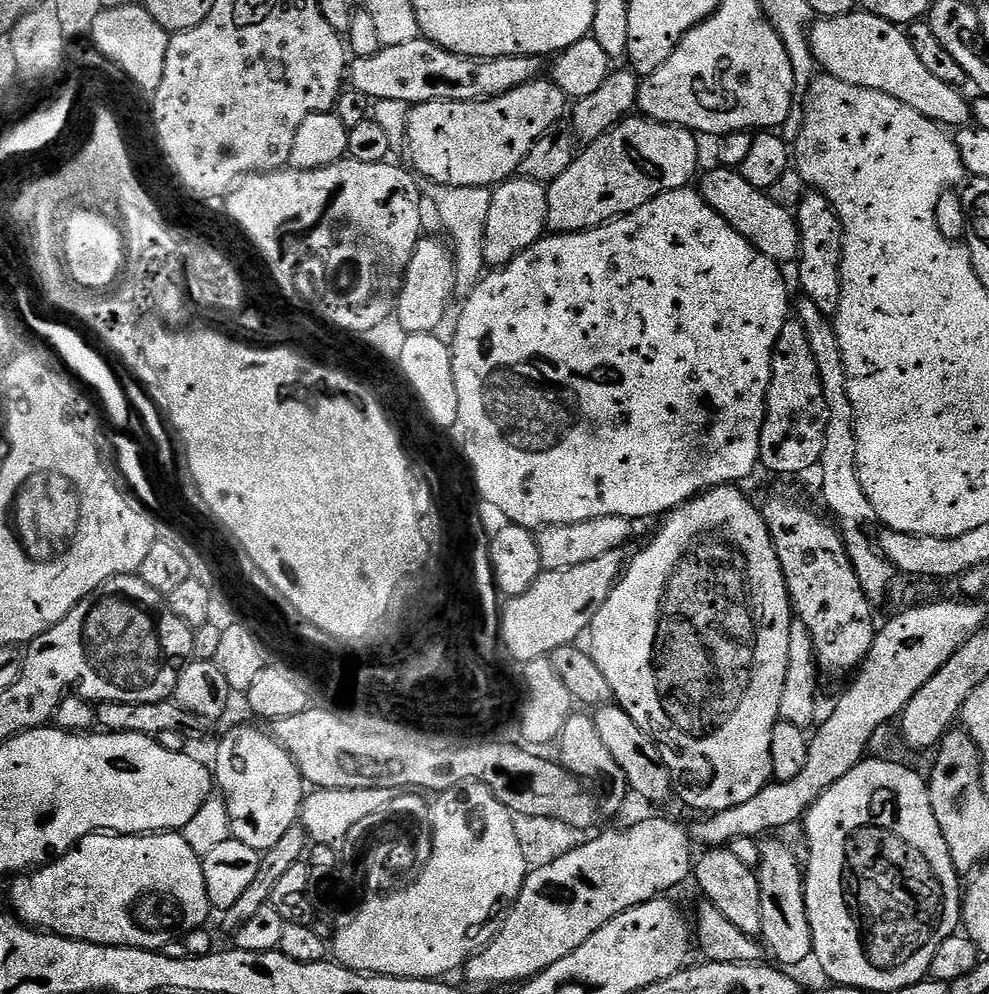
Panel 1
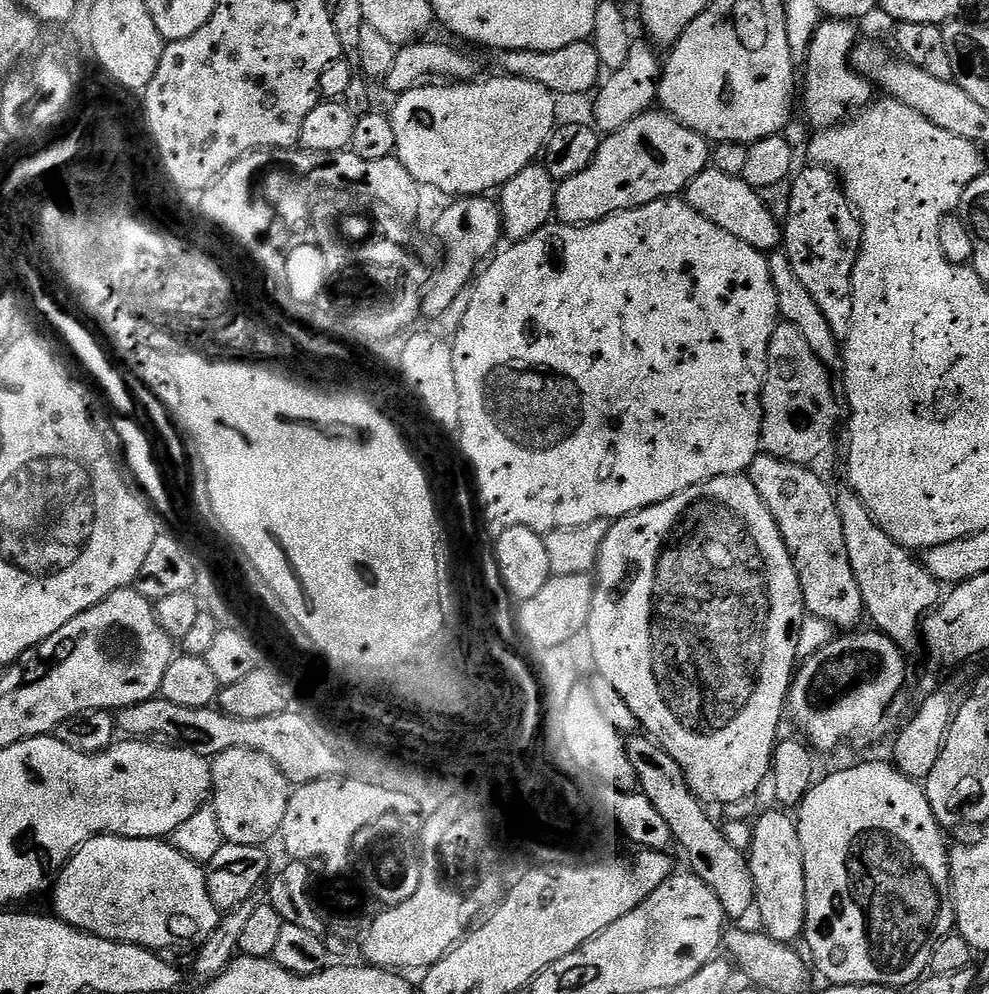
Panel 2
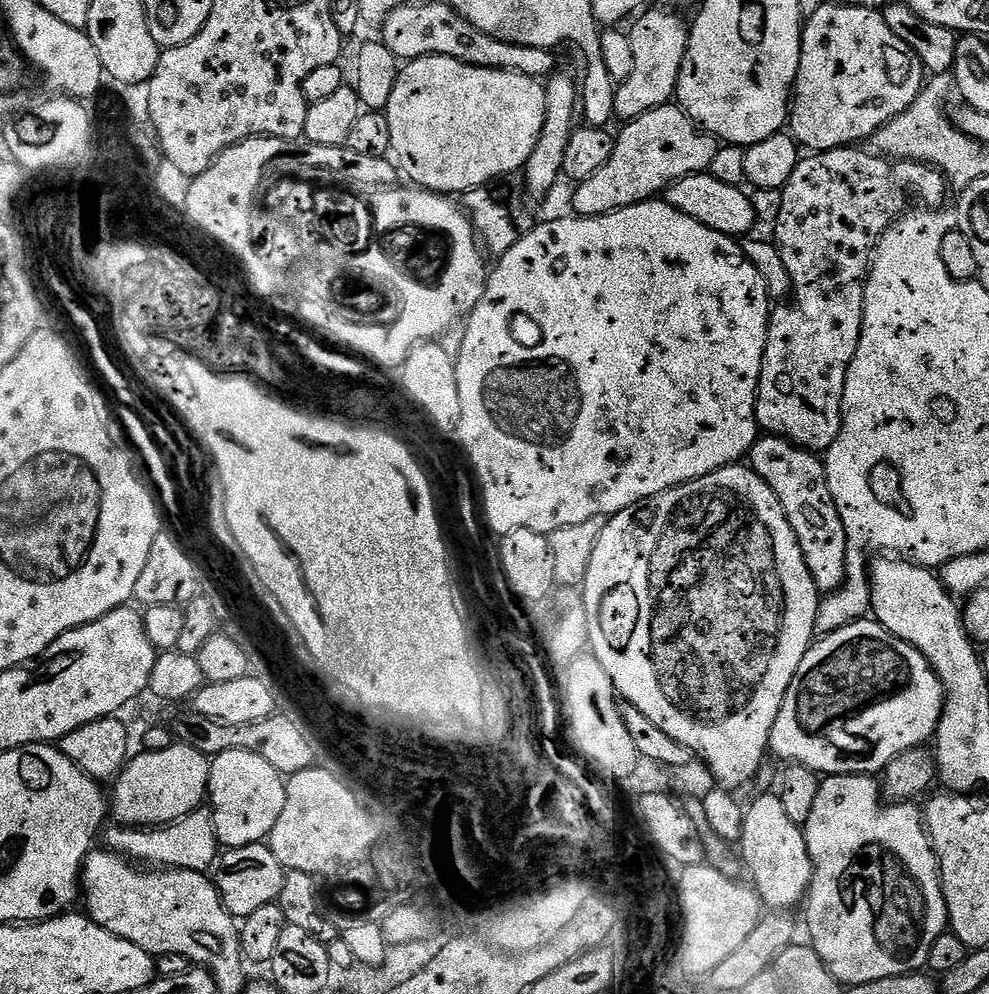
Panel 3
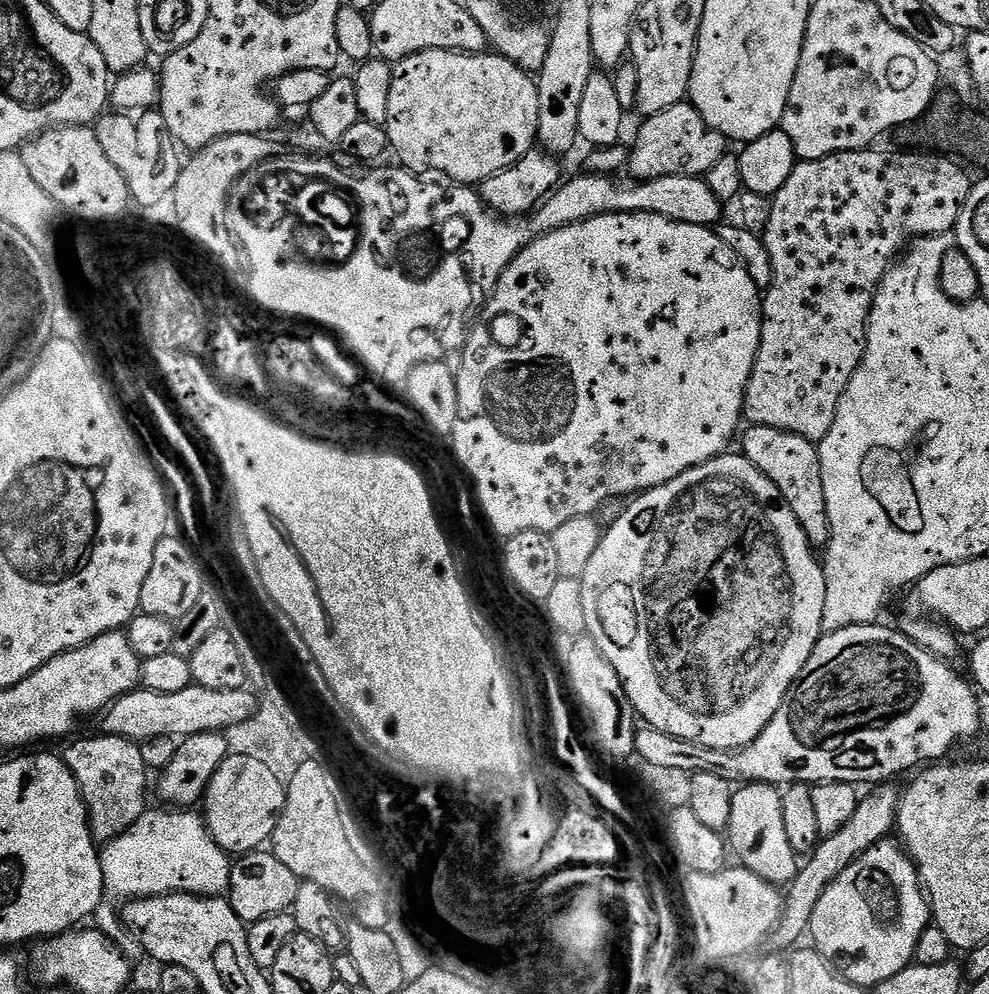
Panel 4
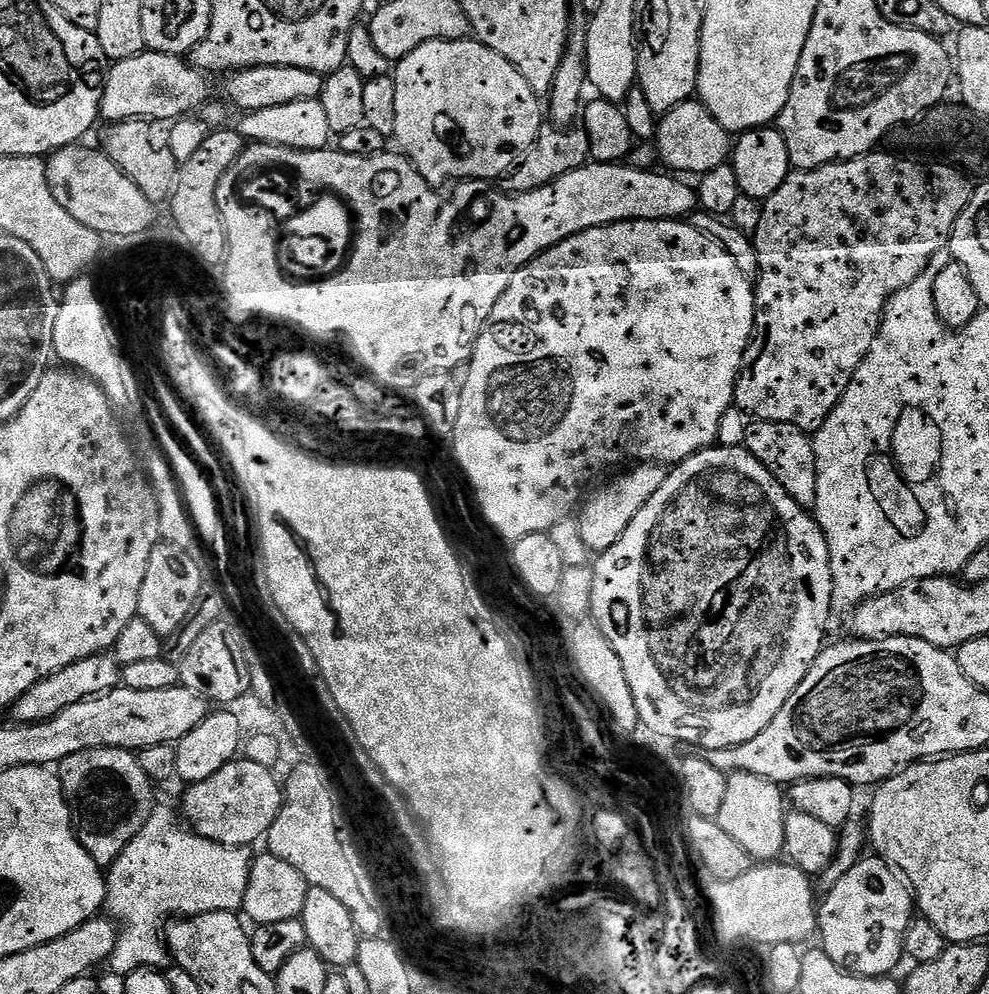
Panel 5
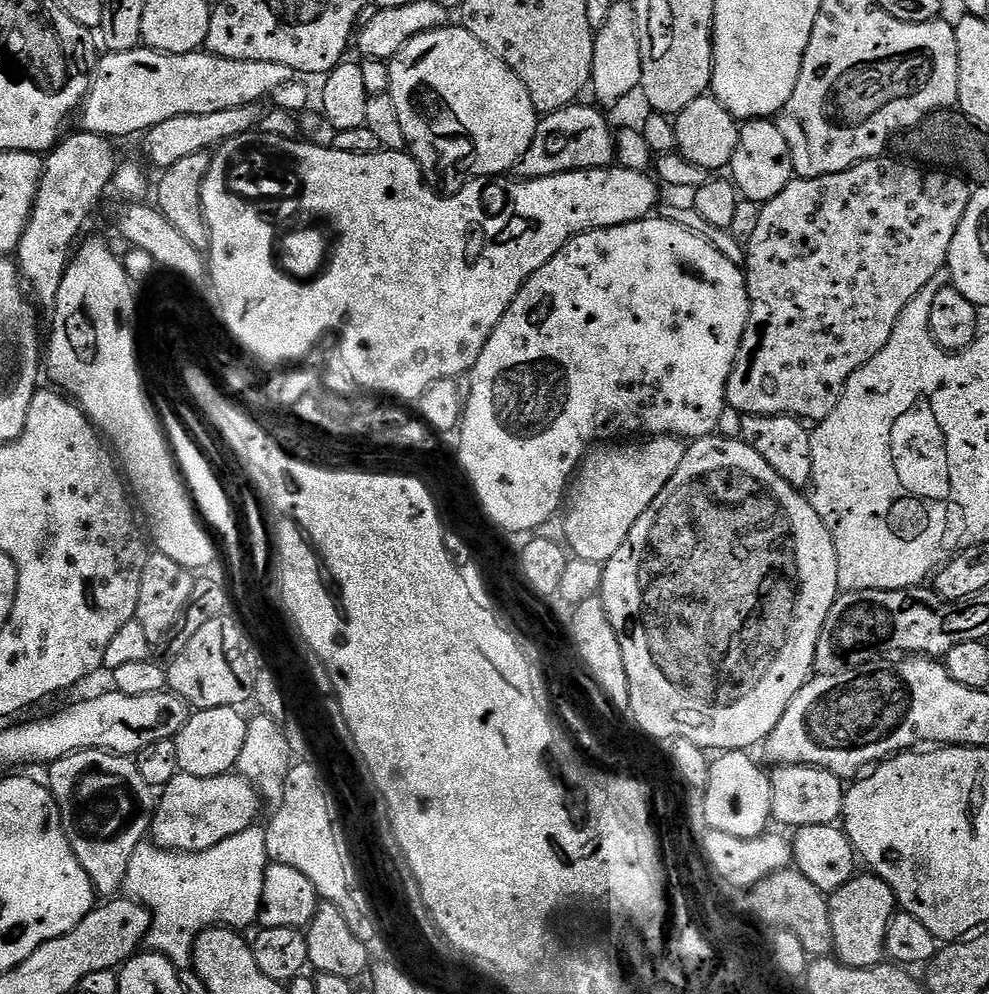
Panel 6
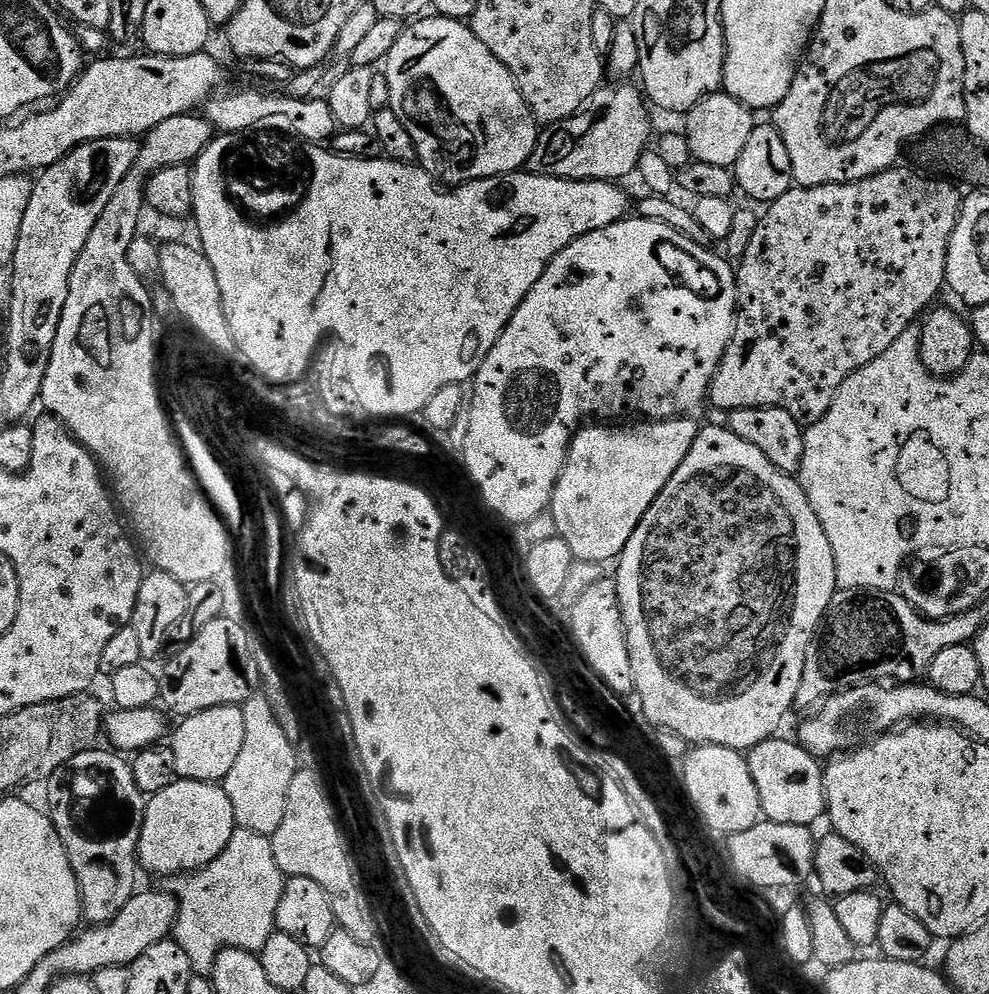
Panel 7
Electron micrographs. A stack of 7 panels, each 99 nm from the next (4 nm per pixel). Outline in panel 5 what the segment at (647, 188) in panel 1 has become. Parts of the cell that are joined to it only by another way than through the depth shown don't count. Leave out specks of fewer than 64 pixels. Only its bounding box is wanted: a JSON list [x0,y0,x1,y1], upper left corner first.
[654,98,734,174]

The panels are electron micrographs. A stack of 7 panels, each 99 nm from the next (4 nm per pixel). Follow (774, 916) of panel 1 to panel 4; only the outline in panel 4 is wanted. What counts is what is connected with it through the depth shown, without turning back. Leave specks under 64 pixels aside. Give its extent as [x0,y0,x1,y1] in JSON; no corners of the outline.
[726,784,798,886]

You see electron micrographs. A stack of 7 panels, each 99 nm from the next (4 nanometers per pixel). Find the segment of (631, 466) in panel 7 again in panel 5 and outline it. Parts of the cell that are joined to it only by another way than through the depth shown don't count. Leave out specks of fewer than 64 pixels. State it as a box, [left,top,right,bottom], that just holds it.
[578,463,668,554]

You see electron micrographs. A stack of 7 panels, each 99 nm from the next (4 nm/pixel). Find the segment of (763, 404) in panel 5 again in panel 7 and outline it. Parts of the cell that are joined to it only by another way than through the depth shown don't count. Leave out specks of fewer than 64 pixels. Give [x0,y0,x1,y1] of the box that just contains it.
[708,166,962,426]

